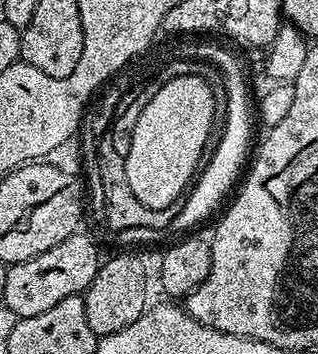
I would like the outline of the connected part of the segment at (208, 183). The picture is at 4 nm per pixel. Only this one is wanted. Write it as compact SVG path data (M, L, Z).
M201 43L197 47L196 54L201 56L206 62L213 64L222 73L225 79L225 87L227 87L227 124L225 124L225 132L221 140L221 144L209 166L203 169L196 178L193 188L188 192L188 195L184 198L183 203L186 205L213 205L218 210L224 199L222 197L217 197L217 193L223 193L228 196L232 189L236 186L236 183L240 180L242 176L246 161L248 160L251 148L248 145L251 141L251 119L253 123L253 97L251 99L249 95L249 87L245 81L245 75L241 69L240 59L227 48L217 44L217 43Z

